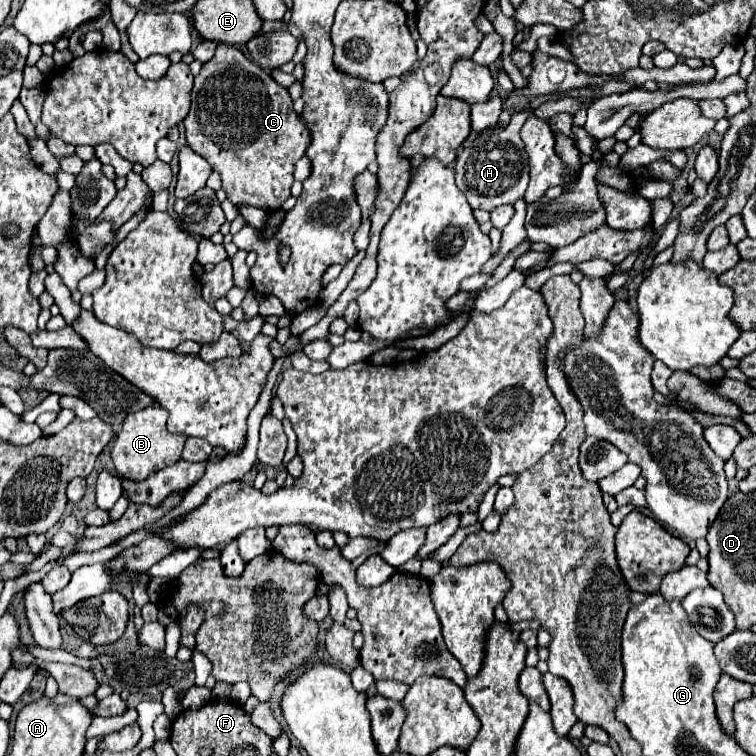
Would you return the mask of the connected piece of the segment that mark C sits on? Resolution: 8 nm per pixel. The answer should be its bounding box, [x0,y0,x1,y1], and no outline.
[183,45,311,209]

